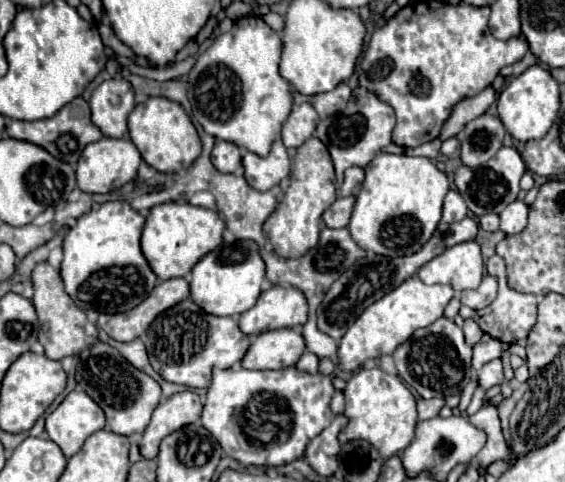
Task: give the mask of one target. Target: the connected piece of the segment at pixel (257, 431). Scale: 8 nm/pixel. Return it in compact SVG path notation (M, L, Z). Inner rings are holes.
M227 368L215 370L213 382L205 396L203 406L203 426L217 438L223 452L235 458L241 464L255 464L255 466L283 466L303 456L307 444L331 424L331 396L335 388L329 376L323 374L307 374L291 368L281 370L245 370L245 368Z

